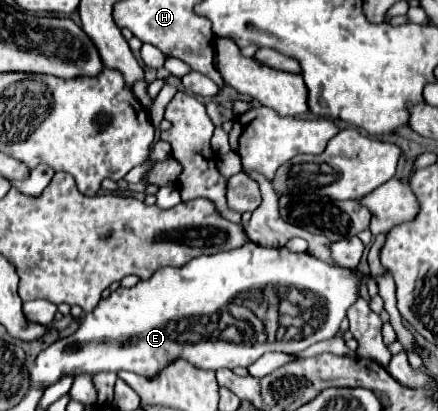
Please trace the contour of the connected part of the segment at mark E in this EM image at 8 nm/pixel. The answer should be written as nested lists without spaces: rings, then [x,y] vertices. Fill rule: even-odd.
[[[251,241],[239,249],[195,257],[183,267],[161,267],[151,275],[151,279],[139,281],[131,289],[117,287],[111,291],[107,299],[101,299],[99,305],[87,313],[73,335],[63,337],[41,351],[29,369],[29,387],[45,391],[67,375],[77,377],[83,373],[101,371],[133,371],[151,379],[177,359],[183,359],[203,371],[217,371],[249,367],[267,351],[301,353],[309,345],[337,335],[347,309],[359,299],[359,289],[369,279],[373,279],[371,273],[329,265],[307,251],[293,253],[285,247],[261,247]],[[265,285],[295,285],[301,291],[315,291],[317,295],[325,297],[325,325],[317,325],[315,331],[309,331],[305,339],[255,343],[255,347],[243,347],[243,343],[215,337],[217,315],[227,309],[227,305],[239,293],[247,293]]]

